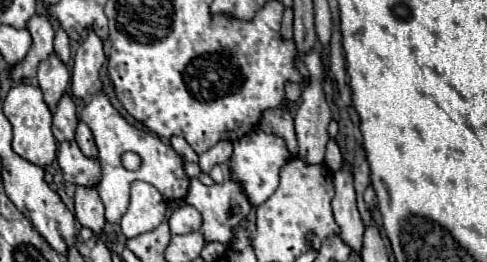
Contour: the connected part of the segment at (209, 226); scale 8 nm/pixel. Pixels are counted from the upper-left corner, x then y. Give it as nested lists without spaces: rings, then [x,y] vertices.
[[[231,175],[223,183],[215,183],[211,187],[203,185],[199,179],[190,179],[185,201],[189,205],[193,205],[195,209],[199,209],[199,213],[203,215],[205,241],[219,241],[219,243],[229,243],[231,235],[233,235],[231,229],[235,225],[239,225],[249,215],[249,211],[253,209],[251,203],[247,201],[247,195],[243,193],[243,185],[239,185],[239,181],[235,181]]]

